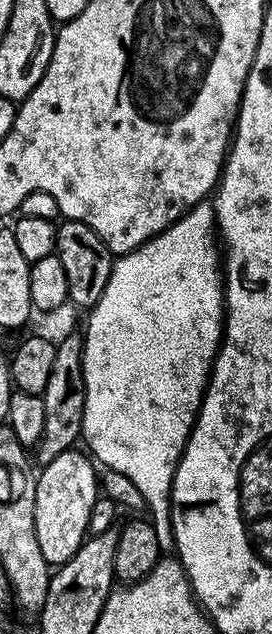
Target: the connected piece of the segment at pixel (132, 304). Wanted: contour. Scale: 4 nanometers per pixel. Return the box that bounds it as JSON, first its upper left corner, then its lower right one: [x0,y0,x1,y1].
[82,201,225,553]

